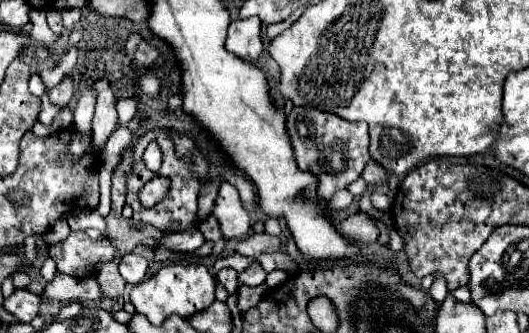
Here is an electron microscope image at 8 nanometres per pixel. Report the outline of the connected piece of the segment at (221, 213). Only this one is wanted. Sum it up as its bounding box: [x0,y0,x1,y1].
[213,182,251,238]

